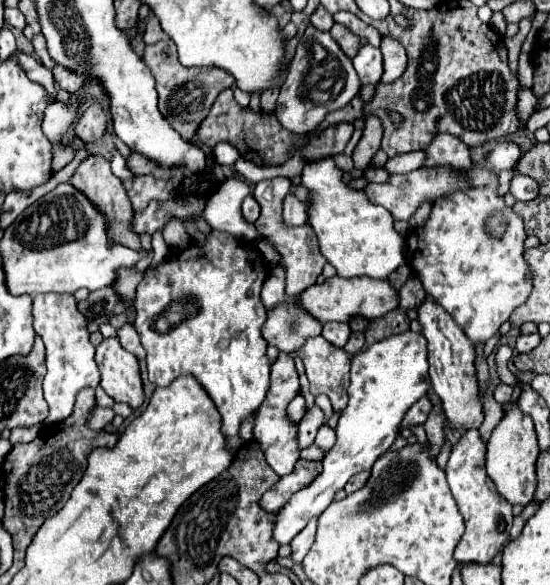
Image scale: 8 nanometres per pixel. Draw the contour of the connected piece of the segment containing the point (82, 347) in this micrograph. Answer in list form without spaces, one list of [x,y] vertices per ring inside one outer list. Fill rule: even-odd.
[[[44,293],[34,297],[34,329],[46,345],[48,373],[44,377],[44,399],[50,405],[50,415],[44,423],[60,423],[70,417],[76,393],[84,387],[96,389],[100,383],[100,371],[94,361],[96,347],[90,343],[86,317],[76,309],[74,295],[68,293]]]

